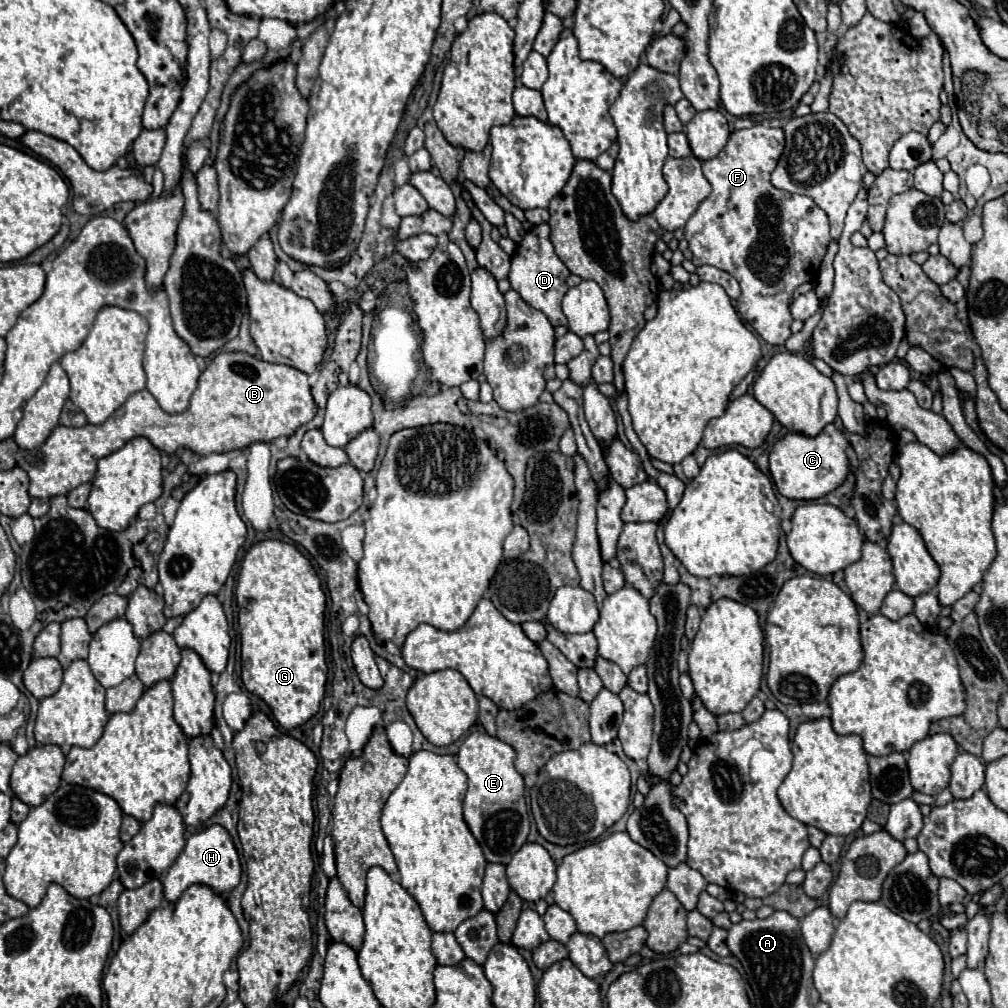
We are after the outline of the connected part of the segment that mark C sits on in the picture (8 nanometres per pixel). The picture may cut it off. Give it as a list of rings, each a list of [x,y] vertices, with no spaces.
[[[832,422],[818,436],[806,436],[800,432],[788,432],[780,438],[770,454],[770,472],[778,492],[792,500],[816,500],[836,490],[850,474],[846,448],[850,446],[846,432]]]

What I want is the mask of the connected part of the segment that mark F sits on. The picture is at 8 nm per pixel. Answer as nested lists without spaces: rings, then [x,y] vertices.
[[[760,122],[748,130],[734,130],[726,148],[716,158],[702,162],[704,176],[712,184],[712,194],[698,206],[696,214],[684,226],[688,246],[694,254],[692,262],[696,266],[716,266],[738,280],[742,290],[736,302],[740,316],[772,346],[784,346],[790,338],[792,292],[800,284],[818,278],[818,268],[830,244],[826,212],[818,208],[810,196],[790,194],[772,186],[770,174],[776,168],[782,150],[782,128],[770,128],[767,123]]]

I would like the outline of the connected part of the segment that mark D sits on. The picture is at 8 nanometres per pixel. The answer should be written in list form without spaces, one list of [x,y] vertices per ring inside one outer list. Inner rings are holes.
[[[546,222],[532,226],[524,240],[518,244],[516,252],[512,254],[512,268],[508,274],[508,280],[512,284],[512,288],[536,310],[544,312],[546,318],[552,322],[554,327],[566,325],[567,320],[562,312],[562,298],[568,290],[566,286],[566,278],[570,276],[570,270],[564,266],[564,262],[556,256],[554,246],[550,242],[550,228]]]

